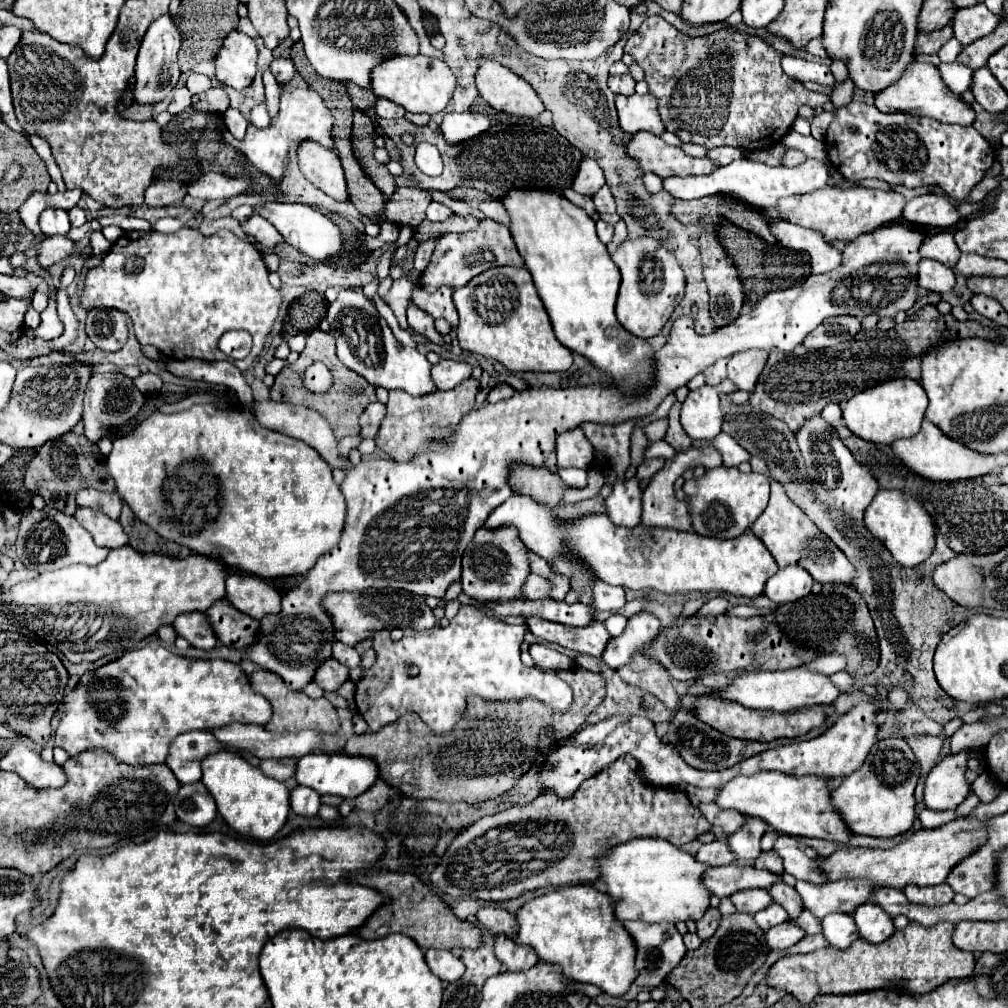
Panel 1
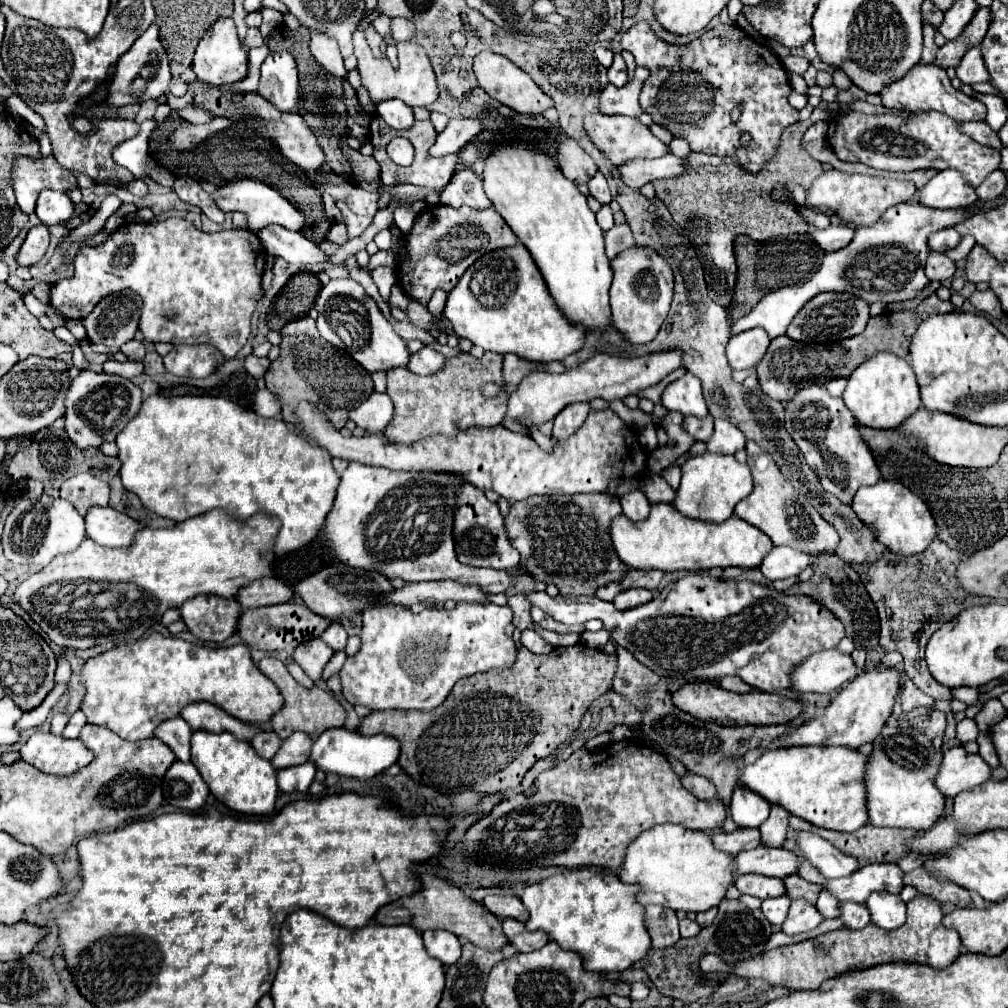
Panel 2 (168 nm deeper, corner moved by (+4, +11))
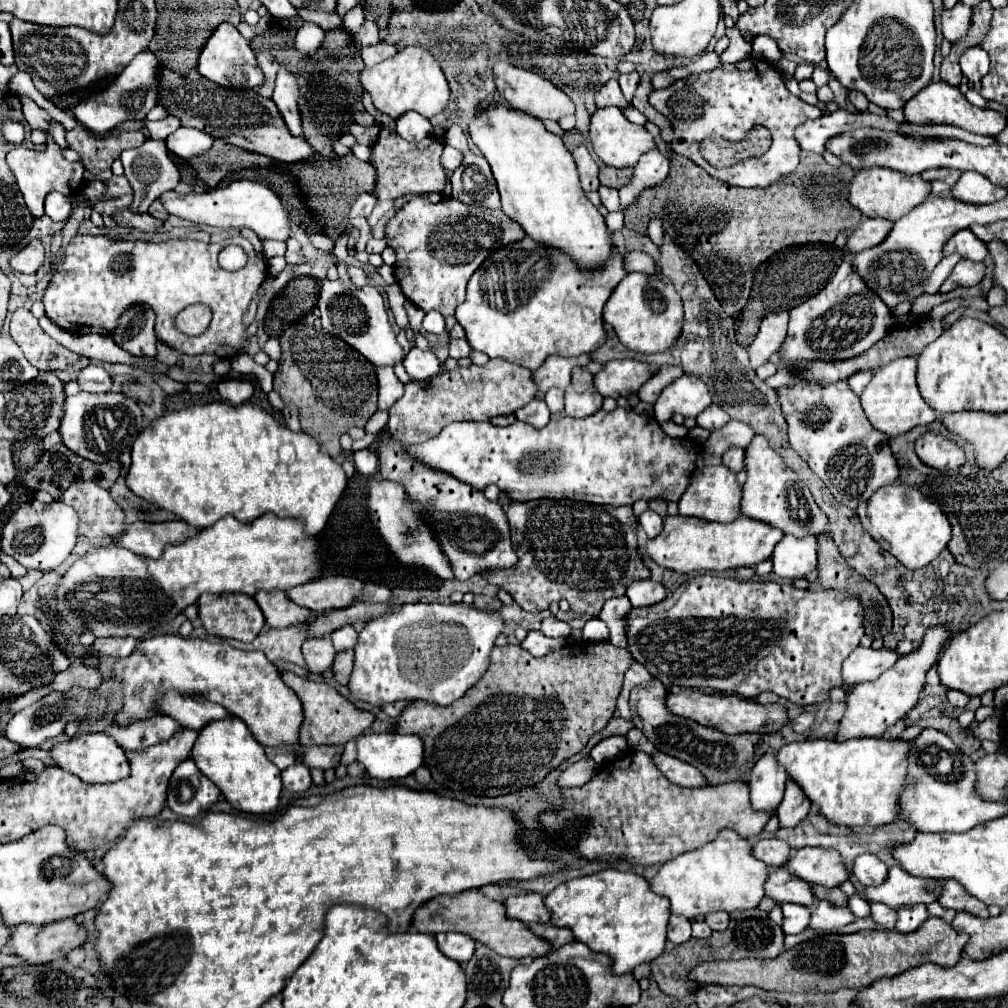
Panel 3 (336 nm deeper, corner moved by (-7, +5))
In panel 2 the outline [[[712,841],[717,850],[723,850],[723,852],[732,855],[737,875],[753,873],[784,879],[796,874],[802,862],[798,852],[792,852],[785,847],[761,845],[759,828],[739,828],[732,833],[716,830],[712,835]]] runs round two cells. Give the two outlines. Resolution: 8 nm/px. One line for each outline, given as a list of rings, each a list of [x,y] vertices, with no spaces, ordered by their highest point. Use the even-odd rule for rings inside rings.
[[[739,828],[732,833],[716,830],[712,841],[717,850],[723,850],[735,857],[744,850],[761,846],[761,833],[759,828]]]
[[[764,845],[744,850],[733,857],[737,875],[753,873],[780,879],[796,874],[801,862],[798,852]]]

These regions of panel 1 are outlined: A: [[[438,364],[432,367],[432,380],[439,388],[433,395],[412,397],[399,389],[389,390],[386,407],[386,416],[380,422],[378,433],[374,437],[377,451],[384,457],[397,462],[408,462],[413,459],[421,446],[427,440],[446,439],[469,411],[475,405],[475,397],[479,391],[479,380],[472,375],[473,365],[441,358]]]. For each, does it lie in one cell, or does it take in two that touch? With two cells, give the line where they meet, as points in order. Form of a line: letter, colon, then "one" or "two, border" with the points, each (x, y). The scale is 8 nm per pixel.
A: two, border (473, 376), (466, 378), (451, 389), (439, 390)

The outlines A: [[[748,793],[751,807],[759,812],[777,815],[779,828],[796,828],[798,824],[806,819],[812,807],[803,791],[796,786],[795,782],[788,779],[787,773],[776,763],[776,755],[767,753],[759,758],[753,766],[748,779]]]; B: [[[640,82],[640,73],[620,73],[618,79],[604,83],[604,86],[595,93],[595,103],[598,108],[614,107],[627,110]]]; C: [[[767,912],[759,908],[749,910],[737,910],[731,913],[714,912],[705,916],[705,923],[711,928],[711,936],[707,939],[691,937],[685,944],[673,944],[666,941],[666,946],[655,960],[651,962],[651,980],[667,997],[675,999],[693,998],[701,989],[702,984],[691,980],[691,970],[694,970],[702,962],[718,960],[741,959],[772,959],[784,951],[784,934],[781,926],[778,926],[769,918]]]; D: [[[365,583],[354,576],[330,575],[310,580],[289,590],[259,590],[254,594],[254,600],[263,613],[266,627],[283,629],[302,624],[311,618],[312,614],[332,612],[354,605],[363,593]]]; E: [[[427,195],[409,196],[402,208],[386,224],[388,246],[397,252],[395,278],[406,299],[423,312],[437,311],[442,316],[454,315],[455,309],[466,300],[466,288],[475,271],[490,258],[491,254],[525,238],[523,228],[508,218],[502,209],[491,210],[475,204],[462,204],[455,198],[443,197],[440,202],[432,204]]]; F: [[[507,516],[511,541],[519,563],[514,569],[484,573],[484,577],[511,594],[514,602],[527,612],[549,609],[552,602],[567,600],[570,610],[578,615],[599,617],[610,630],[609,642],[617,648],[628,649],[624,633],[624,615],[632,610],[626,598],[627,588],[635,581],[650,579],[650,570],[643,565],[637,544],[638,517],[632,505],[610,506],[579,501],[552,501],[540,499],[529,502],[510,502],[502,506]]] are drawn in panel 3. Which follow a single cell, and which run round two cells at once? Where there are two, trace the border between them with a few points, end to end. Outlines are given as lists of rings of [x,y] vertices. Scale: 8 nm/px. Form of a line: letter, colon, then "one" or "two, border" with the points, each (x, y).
A: two, border (788, 779), (785, 783), (782, 799), (776, 807), (776, 813)
B: two, border (618, 79), (617, 83), (622, 95), (630, 103)
C: two, border (729, 913), (726, 927), (721, 930), (712, 931)
D: two, border (286, 591), (285, 593), (293, 601), (305, 607), (311, 614)
E: one
F: two, border (625, 595), (609, 598), (600, 609), (597, 614), (598, 616)

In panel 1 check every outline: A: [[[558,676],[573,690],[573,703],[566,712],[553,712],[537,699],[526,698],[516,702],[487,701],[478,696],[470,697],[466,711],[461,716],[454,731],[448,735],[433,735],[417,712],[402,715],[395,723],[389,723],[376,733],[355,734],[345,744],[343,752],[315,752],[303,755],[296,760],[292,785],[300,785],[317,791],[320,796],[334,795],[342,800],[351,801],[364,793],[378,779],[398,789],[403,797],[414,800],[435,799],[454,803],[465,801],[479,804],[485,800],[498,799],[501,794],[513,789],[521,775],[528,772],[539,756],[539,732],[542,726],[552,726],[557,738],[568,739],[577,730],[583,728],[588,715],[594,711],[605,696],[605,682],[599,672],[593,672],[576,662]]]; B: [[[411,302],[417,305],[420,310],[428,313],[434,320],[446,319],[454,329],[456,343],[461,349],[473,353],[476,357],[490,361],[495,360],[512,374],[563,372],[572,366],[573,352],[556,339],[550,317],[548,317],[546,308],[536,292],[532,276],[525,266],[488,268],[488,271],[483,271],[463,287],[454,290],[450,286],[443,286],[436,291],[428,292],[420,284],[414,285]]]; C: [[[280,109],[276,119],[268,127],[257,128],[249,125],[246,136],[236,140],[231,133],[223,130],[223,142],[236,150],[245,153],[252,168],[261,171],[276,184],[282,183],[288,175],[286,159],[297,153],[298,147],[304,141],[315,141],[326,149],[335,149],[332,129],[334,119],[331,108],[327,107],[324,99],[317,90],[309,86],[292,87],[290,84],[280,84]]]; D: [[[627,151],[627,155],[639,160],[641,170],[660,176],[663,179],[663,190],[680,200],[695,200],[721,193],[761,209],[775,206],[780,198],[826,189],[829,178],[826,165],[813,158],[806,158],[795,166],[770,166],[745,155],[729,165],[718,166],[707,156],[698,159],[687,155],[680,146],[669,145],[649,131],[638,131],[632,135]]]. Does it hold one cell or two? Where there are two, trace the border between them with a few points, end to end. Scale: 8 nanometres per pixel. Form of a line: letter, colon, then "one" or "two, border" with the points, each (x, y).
A: two, border (342, 752), (352, 756), (369, 758), (375, 764), (378, 778)
B: two, border (453, 290), (452, 300), (458, 315), (457, 325), (454, 329)
C: one
D: two, border (719, 166), (709, 174), (685, 177), (667, 176), (663, 179)

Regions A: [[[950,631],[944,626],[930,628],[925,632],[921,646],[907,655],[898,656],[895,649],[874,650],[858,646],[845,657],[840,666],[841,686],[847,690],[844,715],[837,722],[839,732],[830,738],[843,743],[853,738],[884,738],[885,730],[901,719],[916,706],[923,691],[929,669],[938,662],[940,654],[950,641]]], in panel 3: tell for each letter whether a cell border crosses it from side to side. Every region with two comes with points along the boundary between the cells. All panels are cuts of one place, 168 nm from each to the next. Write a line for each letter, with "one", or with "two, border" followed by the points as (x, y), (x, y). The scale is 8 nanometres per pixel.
A: two, border (900, 657), (872, 681), (858, 683), (847, 690)

